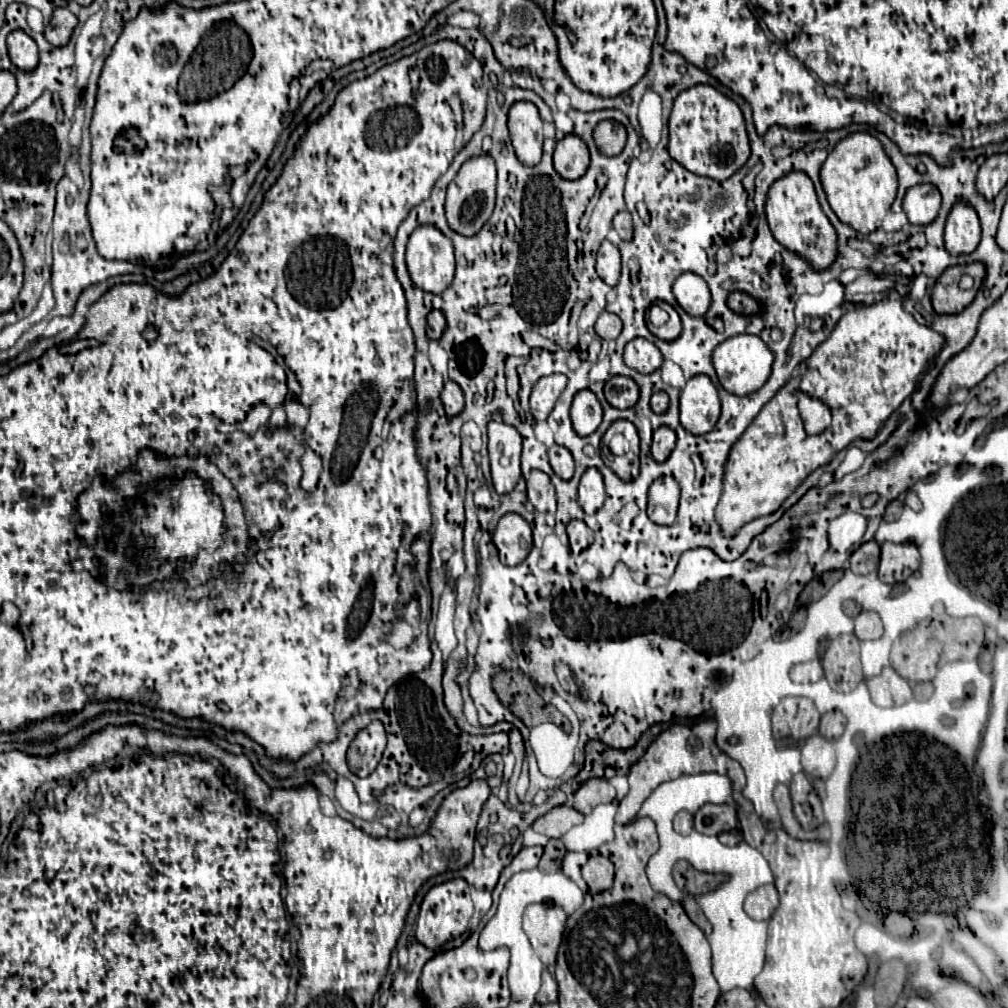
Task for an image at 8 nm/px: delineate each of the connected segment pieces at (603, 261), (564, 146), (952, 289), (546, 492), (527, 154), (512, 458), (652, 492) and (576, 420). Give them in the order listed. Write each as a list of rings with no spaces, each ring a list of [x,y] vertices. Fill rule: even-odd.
[[[607,239],[601,243],[597,251],[597,273],[607,285],[617,285],[619,275],[621,275],[621,253],[619,247],[609,243]]]
[[[577,135],[563,137],[555,147],[555,169],[563,179],[579,179],[589,167],[589,149]]]
[[[971,263],[971,265],[955,265],[949,267],[947,271],[943,271],[943,275],[937,279],[933,293],[931,293],[931,301],[933,301],[933,309],[939,315],[955,315],[961,313],[975,297],[975,293],[981,287],[981,281],[985,277],[985,267],[981,263]],[[963,275],[971,275],[975,277],[975,285],[969,291],[961,291],[959,289],[959,279]]]
[[[531,471],[527,477],[527,497],[541,513],[555,513],[555,487],[547,473]]]
[[[517,101],[509,109],[509,135],[521,163],[537,165],[543,147],[543,121],[531,101]]]
[[[491,421],[487,429],[493,487],[497,493],[511,493],[521,477],[521,435],[503,421]]]
[[[671,475],[655,479],[649,487],[647,515],[657,525],[671,525],[677,515],[679,505],[679,485]]]
[[[591,389],[577,391],[573,405],[571,405],[573,429],[583,437],[591,435],[599,427],[601,417],[603,417],[603,411],[601,411],[599,399],[595,397],[595,393]]]

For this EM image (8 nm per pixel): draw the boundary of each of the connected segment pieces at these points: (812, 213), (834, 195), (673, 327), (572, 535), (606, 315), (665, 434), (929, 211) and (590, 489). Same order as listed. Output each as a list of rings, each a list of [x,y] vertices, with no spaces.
[[[801,171],[785,175],[783,179],[775,181],[769,189],[767,205],[765,205],[767,221],[771,227],[773,237],[791,253],[805,259],[815,271],[825,271],[837,259],[837,231],[829,223],[827,215],[821,211],[813,183]]]
[[[853,133],[835,145],[821,167],[821,183],[839,221],[861,235],[869,235],[881,227],[897,193],[895,167],[887,159],[879,139],[869,133]]]
[[[657,301],[657,305],[669,313],[669,321],[667,321],[665,325],[661,325],[661,327],[655,327],[655,325],[651,325],[651,323],[647,321],[649,331],[651,331],[655,337],[663,339],[663,341],[673,341],[673,339],[677,339],[679,333],[681,333],[681,319],[679,319],[677,311],[675,311],[669,303],[665,303],[665,301]]]
[[[569,521],[567,525],[567,535],[569,535],[569,543],[571,543],[571,551],[579,553],[583,549],[587,549],[593,541],[593,531],[585,525],[585,521]]]
[[[603,311],[595,323],[595,331],[601,339],[605,341],[611,341],[611,339],[617,339],[621,335],[621,319],[615,315],[615,313],[609,313],[609,311]]]
[[[661,425],[659,429],[653,431],[653,443],[651,443],[651,455],[655,457],[655,461],[665,461],[669,457],[669,453],[675,447],[675,431],[671,427]]]
[[[929,183],[911,187],[903,199],[903,211],[907,213],[907,219],[913,225],[933,223],[939,213],[939,207],[941,207],[941,195],[937,187]]]
[[[591,467],[583,473],[579,483],[579,505],[585,513],[595,513],[599,507],[603,507],[605,501],[605,487],[601,473]]]

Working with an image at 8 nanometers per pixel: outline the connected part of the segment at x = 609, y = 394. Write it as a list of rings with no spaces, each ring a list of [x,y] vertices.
[[[615,375],[605,383],[605,397],[617,409],[629,409],[639,399],[639,387],[631,377]]]

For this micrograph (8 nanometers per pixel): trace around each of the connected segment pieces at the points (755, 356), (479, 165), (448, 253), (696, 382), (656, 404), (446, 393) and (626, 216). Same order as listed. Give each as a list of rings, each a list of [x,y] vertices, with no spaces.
[[[735,335],[725,339],[717,345],[713,351],[713,367],[717,371],[719,383],[733,395],[749,395],[753,391],[759,391],[767,379],[771,377],[775,355],[773,351],[755,335]]]
[[[489,153],[467,159],[447,189],[445,211],[447,211],[447,221],[451,229],[459,231],[461,235],[479,233],[485,221],[491,217],[491,211],[495,207],[495,185],[497,185],[497,169]]]
[[[419,225],[411,237],[409,237],[409,243],[406,246],[406,265],[409,269],[409,275],[413,279],[413,283],[417,287],[421,287],[423,291],[429,291],[429,293],[443,293],[451,281],[453,281],[453,273],[455,273],[455,255],[453,255],[453,243],[447,235],[443,235],[435,225]]]
[[[691,377],[681,391],[681,425],[693,435],[703,435],[715,427],[719,413],[719,397],[711,379]]]
[[[665,391],[653,393],[653,397],[651,397],[651,409],[653,409],[655,413],[667,411],[667,405],[669,405],[669,395],[667,395]]]
[[[449,379],[449,381],[445,383],[445,387],[443,387],[441,401],[443,401],[445,413],[447,413],[449,417],[461,413],[461,409],[463,409],[463,391],[461,391],[461,387],[459,387],[455,381]]]
[[[629,211],[617,213],[615,219],[613,219],[613,227],[615,227],[615,231],[619,233],[619,237],[621,237],[623,241],[629,241],[629,235],[631,235],[631,231],[633,231],[631,213],[629,213]]]

